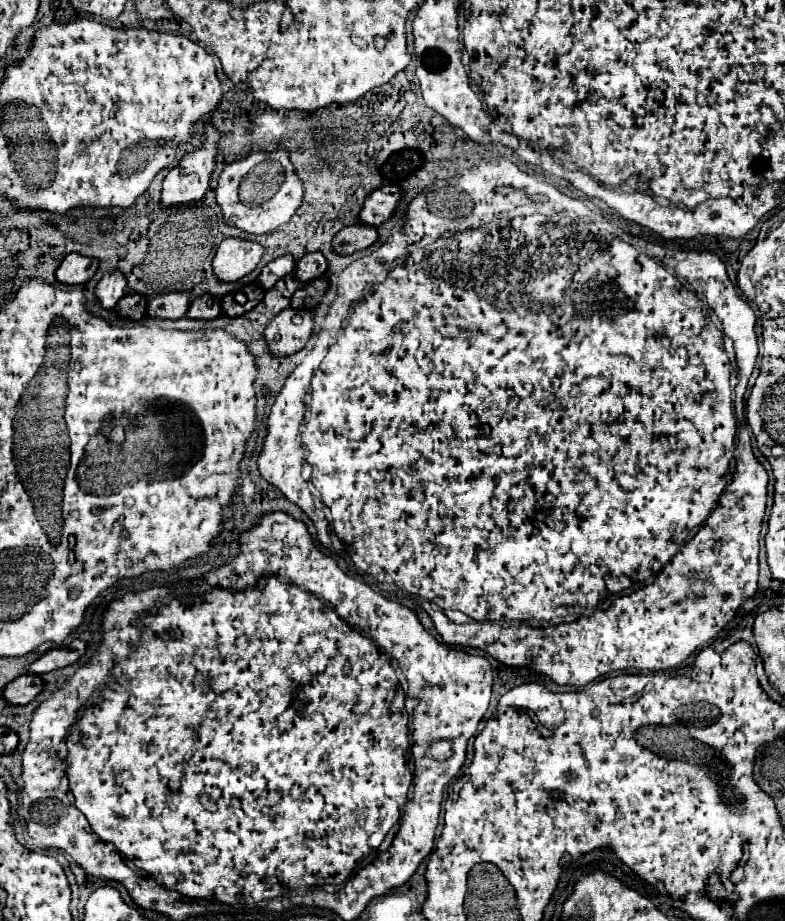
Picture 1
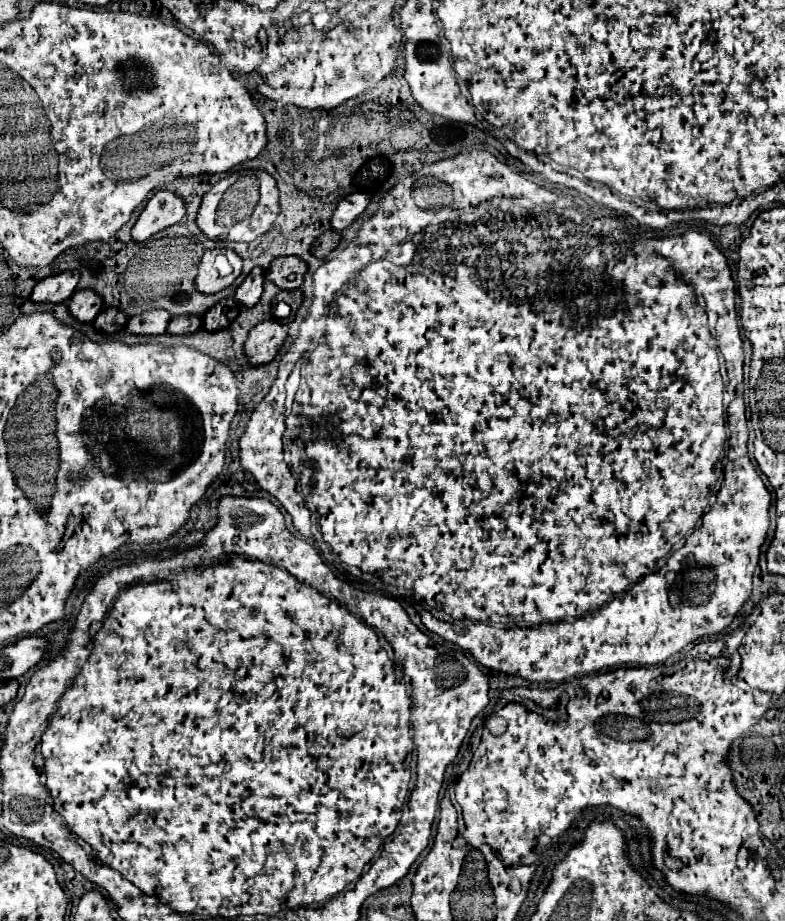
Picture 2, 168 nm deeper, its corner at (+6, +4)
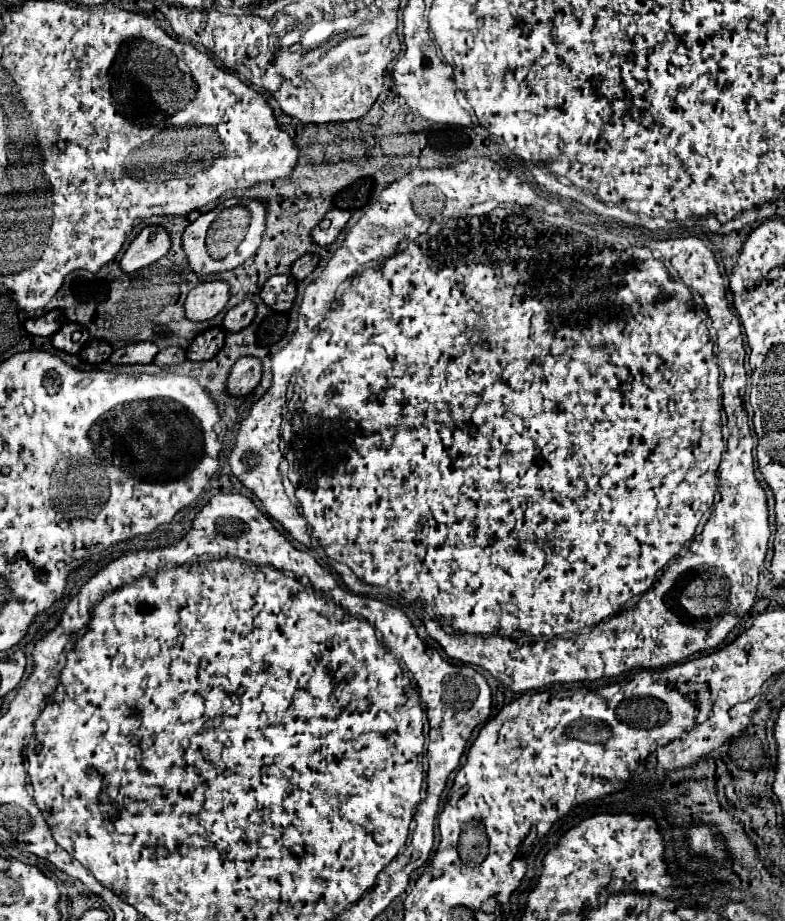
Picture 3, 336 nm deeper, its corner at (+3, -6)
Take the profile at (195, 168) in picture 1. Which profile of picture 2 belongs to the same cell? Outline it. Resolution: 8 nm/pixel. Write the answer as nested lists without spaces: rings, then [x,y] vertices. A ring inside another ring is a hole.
[[[158,190],[148,200],[138,222],[132,228],[132,240],[142,242],[152,234],[180,222],[186,216],[186,202],[172,190]]]

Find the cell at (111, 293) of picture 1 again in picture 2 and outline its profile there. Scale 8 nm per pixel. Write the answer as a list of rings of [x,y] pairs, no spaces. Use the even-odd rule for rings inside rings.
[[[78,290],[72,294],[68,308],[70,314],[76,316],[80,322],[92,322],[104,308],[104,302],[100,300],[100,294],[96,294],[94,290]]]

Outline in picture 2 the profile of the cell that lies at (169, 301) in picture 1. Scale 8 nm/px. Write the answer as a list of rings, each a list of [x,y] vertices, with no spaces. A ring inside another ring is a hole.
[[[146,310],[138,316],[132,316],[126,324],[126,332],[132,334],[164,334],[170,316],[166,310]]]

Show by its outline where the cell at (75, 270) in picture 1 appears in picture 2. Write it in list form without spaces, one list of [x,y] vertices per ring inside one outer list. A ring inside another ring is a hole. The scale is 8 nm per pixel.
[[[76,270],[60,272],[56,276],[46,276],[32,290],[32,300],[34,302],[64,302],[72,296],[78,280],[80,280],[80,274],[76,274]]]

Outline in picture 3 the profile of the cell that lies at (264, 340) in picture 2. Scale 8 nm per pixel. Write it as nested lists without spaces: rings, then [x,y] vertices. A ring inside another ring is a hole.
[[[243,356],[235,362],[227,376],[225,392],[233,398],[243,398],[255,390],[261,378],[261,362],[251,356]]]

